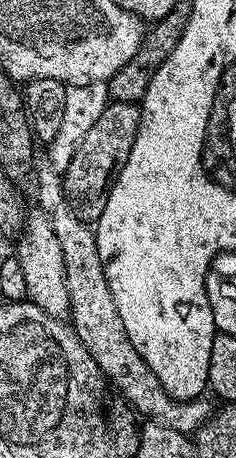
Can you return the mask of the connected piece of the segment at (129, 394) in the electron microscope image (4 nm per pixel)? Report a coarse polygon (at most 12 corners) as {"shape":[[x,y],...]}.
{"shape":[[42,165],[38,209],[65,263],[73,332],[138,415],[192,435],[204,397],[174,400],[129,342],[94,229]]}

